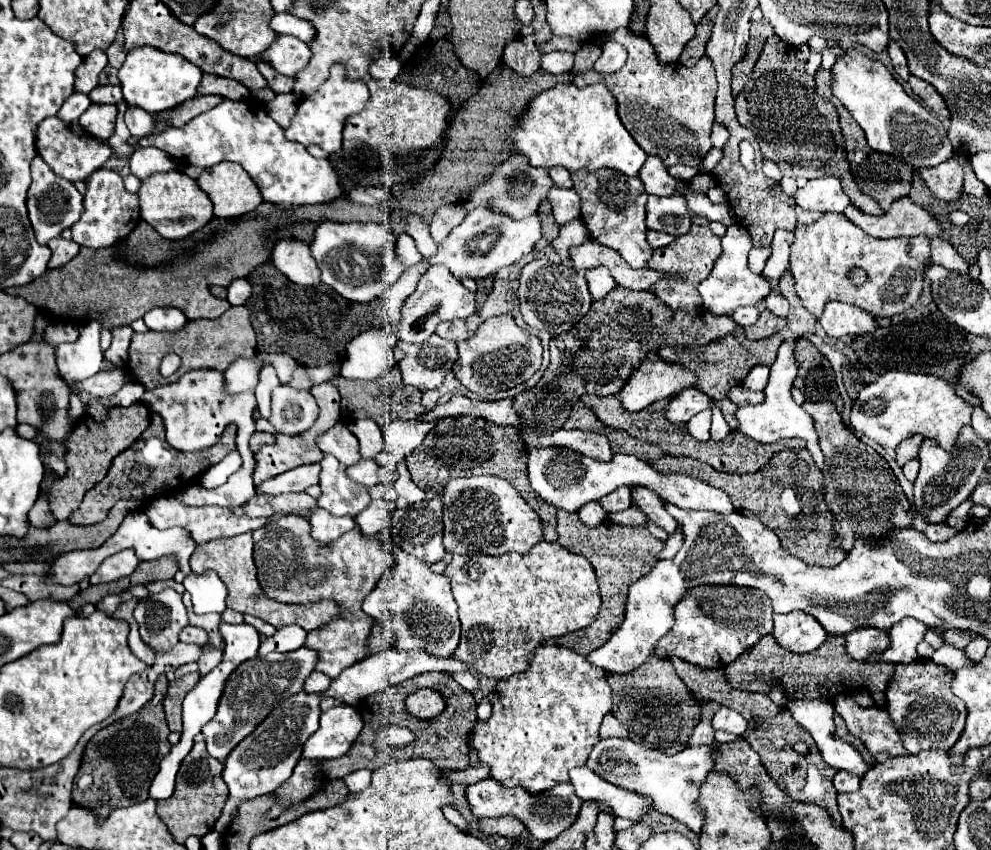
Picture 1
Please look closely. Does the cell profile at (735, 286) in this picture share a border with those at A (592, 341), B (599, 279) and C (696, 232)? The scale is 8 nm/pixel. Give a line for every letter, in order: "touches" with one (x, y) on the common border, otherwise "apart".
A: touches (715, 313)
B: apart
C: touches (709, 273)

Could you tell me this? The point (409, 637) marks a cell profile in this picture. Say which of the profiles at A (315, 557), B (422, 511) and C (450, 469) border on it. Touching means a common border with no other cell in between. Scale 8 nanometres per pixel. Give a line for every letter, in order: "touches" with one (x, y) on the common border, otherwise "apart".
A: touches (376, 582)
B: touches (409, 553)
C: apart

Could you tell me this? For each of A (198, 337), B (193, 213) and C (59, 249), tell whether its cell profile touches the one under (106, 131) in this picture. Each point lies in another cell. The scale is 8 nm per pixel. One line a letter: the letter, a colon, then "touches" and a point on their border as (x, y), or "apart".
A: apart
B: apart
C: apart

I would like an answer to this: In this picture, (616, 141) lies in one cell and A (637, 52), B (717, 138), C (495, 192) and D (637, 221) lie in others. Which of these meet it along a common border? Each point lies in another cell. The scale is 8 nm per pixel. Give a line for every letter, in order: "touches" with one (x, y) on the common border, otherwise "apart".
A: touches (621, 119)
B: apart
C: touches (537, 166)
D: touches (605, 168)

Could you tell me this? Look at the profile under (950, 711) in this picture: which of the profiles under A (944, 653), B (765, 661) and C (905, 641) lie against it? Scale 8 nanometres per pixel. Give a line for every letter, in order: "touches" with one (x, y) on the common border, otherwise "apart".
A: touches (940, 664)
B: touches (887, 685)
C: touches (906, 663)

